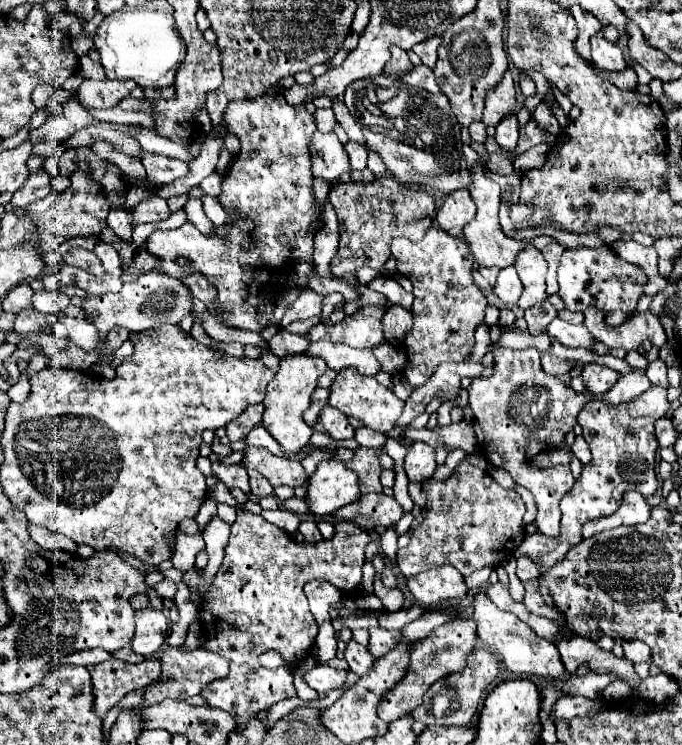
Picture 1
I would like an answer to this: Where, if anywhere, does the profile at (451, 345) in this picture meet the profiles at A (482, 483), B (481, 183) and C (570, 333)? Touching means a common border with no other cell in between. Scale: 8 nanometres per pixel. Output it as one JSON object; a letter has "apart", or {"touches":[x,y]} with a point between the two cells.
{"A":"apart","B":{"touches":[468,247]},"C":"apart"}

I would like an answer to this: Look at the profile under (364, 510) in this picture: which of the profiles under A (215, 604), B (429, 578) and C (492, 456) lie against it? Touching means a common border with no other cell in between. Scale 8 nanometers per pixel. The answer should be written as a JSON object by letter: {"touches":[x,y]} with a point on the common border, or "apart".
{"A":{"touches":[355,523]},"B":"apart","C":"apart"}

